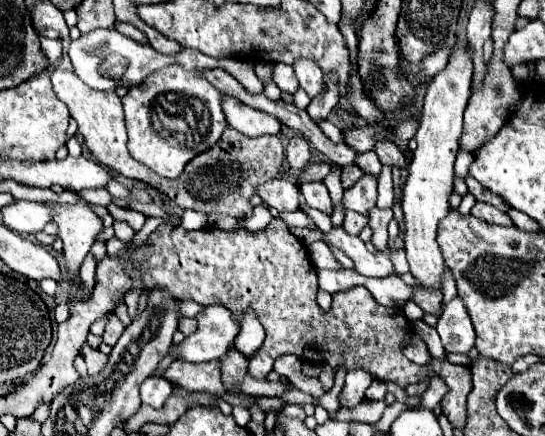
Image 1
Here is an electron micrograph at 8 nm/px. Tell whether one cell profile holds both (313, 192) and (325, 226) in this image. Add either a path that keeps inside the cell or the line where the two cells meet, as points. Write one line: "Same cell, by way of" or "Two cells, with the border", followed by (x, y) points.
Two cells, with the border (306, 204), (308, 204), (310, 207), (313, 207), (314, 209), (318, 209), (318, 211), (322, 211), (322, 213), (326, 213), (326, 215), (331, 216)

